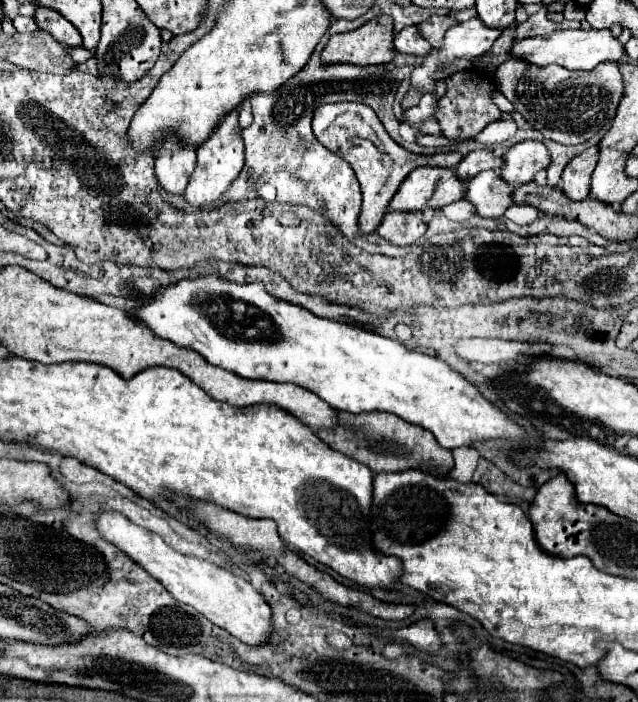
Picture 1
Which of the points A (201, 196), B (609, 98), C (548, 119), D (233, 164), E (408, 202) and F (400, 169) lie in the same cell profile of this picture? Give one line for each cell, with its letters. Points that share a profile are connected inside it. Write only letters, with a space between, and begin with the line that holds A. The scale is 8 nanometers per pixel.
A D
B C
E
F

